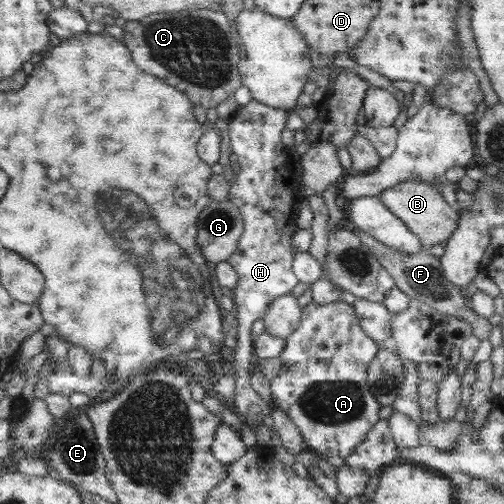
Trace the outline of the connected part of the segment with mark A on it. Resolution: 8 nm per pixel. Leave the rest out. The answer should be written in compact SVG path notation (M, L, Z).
M315 301L300 308L297 328L285 339L285 348L277 376L269 379L274 400L273 407L282 410L297 428L309 452L320 456L345 458L363 440L367 431L377 422L380 404L367 389L366 370L375 357L379 345L369 338L355 319L351 305L343 301L317 304Z

